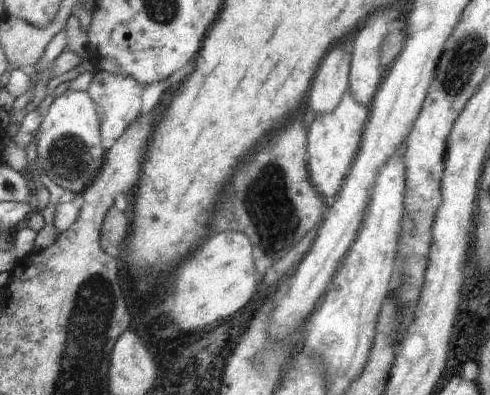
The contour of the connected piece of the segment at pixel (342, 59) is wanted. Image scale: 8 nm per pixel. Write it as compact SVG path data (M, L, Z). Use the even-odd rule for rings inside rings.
M334 46L322 58L308 90L308 108L314 118L332 112L338 106L348 86L349 64L350 53L342 50L342 46Z

